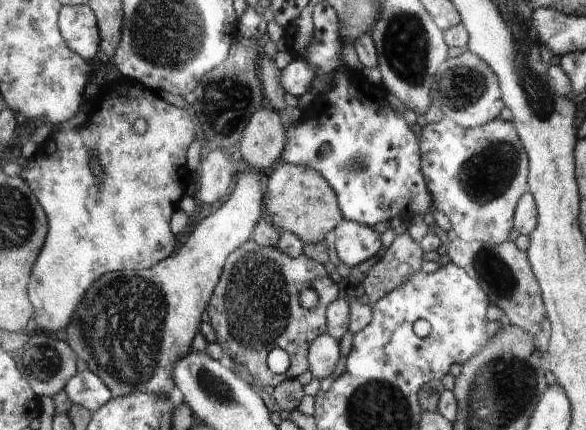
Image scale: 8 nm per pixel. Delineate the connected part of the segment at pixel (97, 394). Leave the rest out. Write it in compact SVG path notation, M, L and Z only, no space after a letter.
M89 370L74 375L66 383L65 392L72 404L83 406L91 413L104 407L113 398L109 388L105 385L105 381L97 373Z

